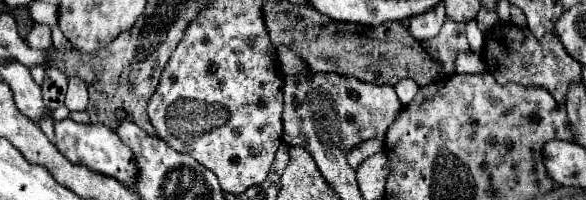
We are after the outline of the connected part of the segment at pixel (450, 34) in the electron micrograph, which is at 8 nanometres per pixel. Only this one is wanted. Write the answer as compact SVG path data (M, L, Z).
M446 20L440 34L434 40L422 42L422 46L434 60L442 62L444 72L454 72L454 58L458 50L470 50L464 24L452 20Z

